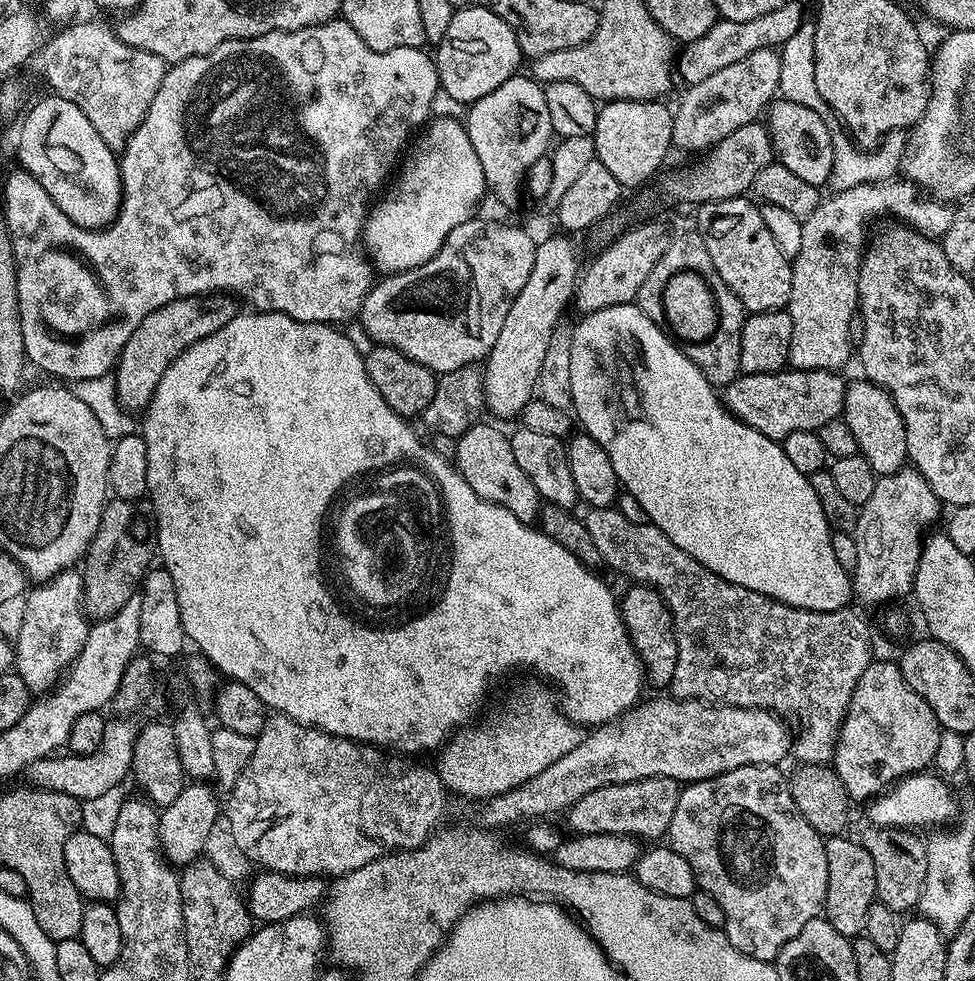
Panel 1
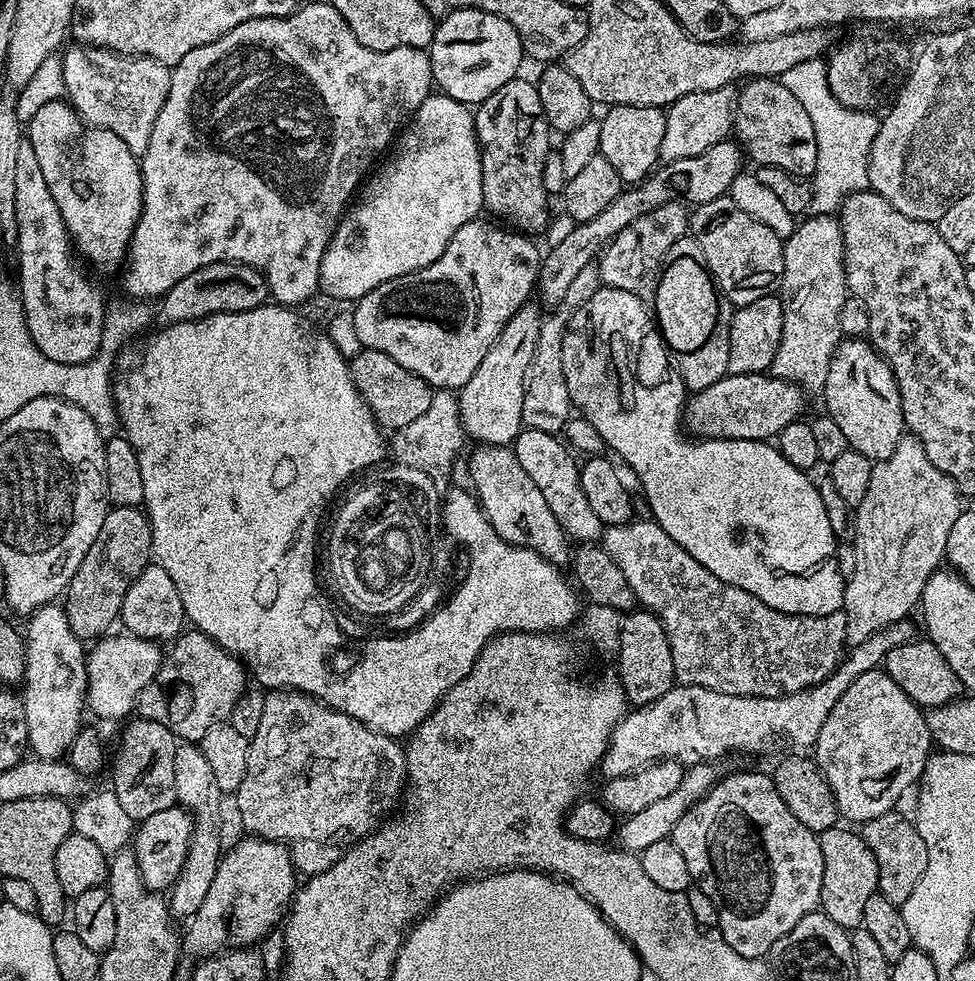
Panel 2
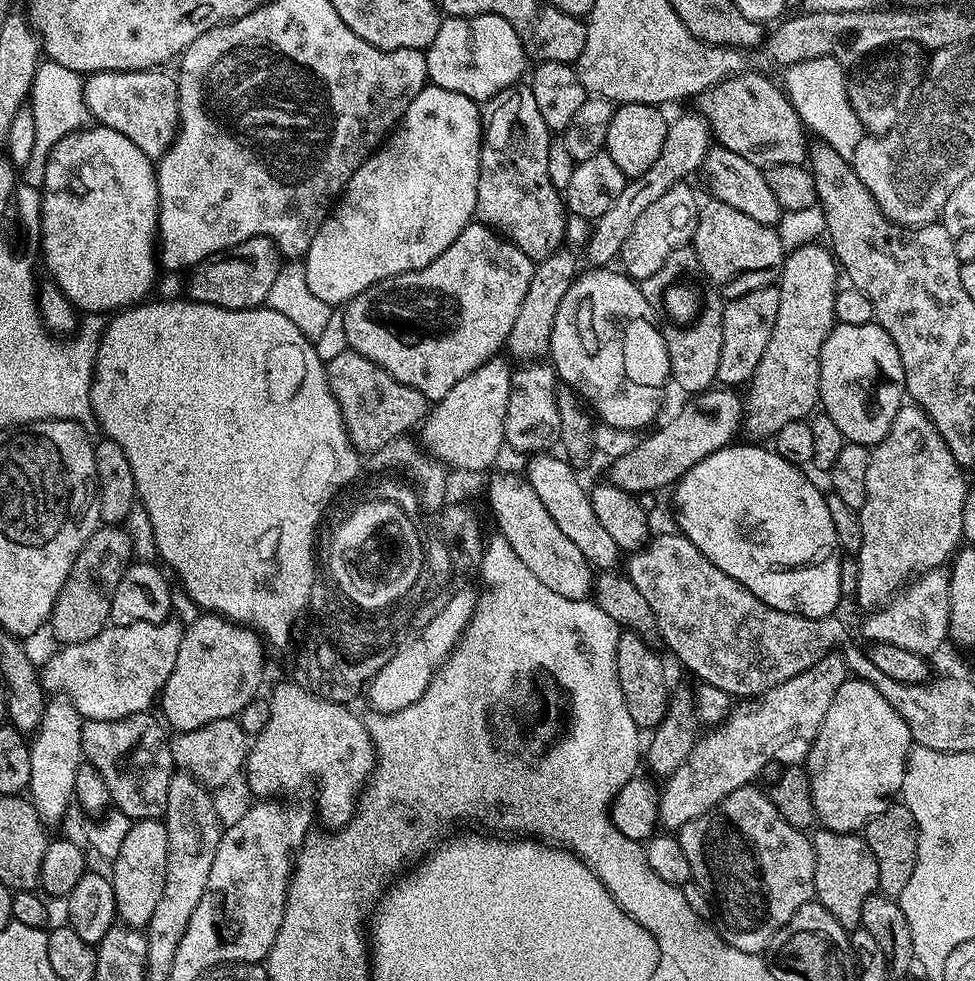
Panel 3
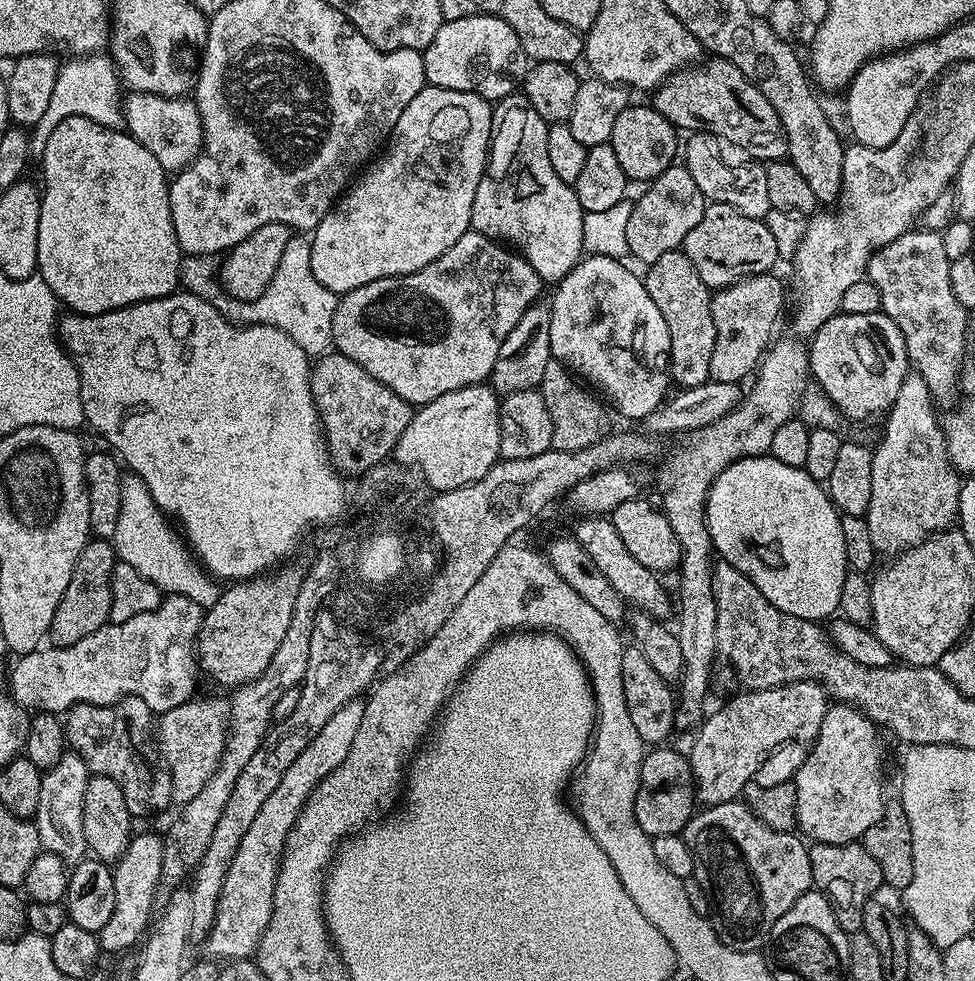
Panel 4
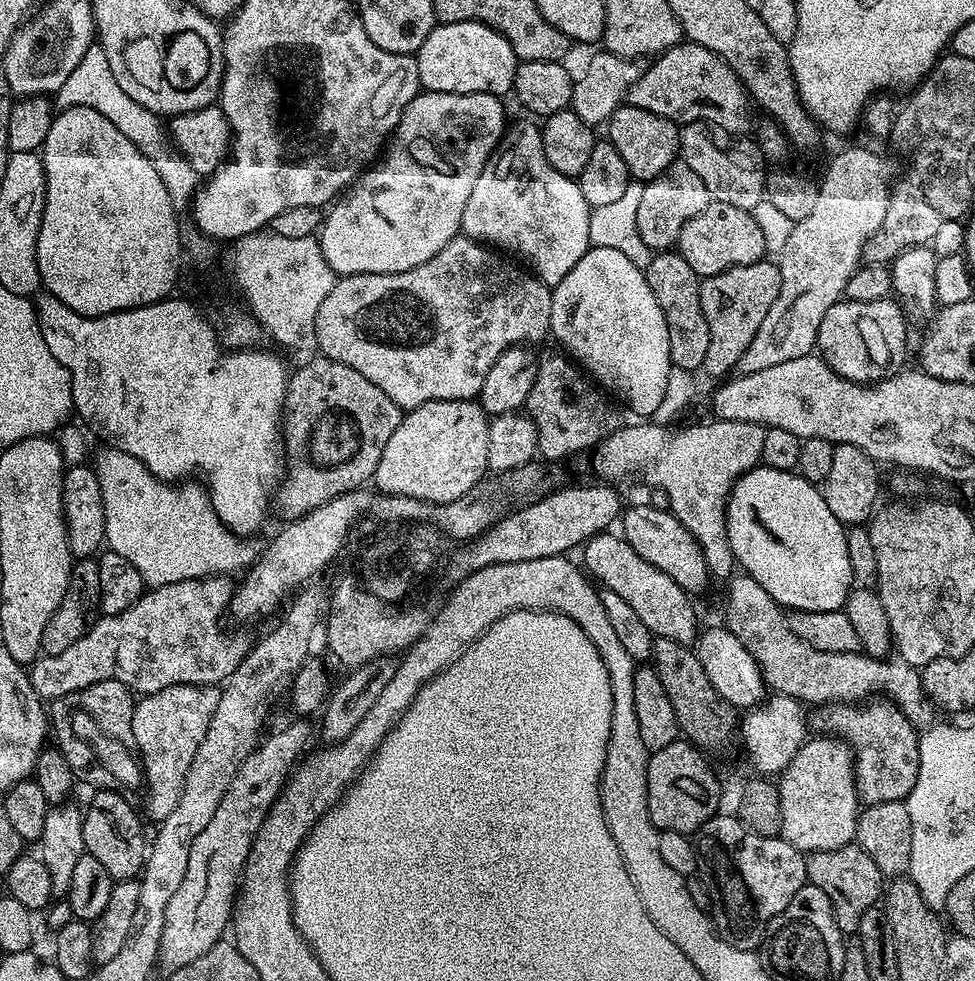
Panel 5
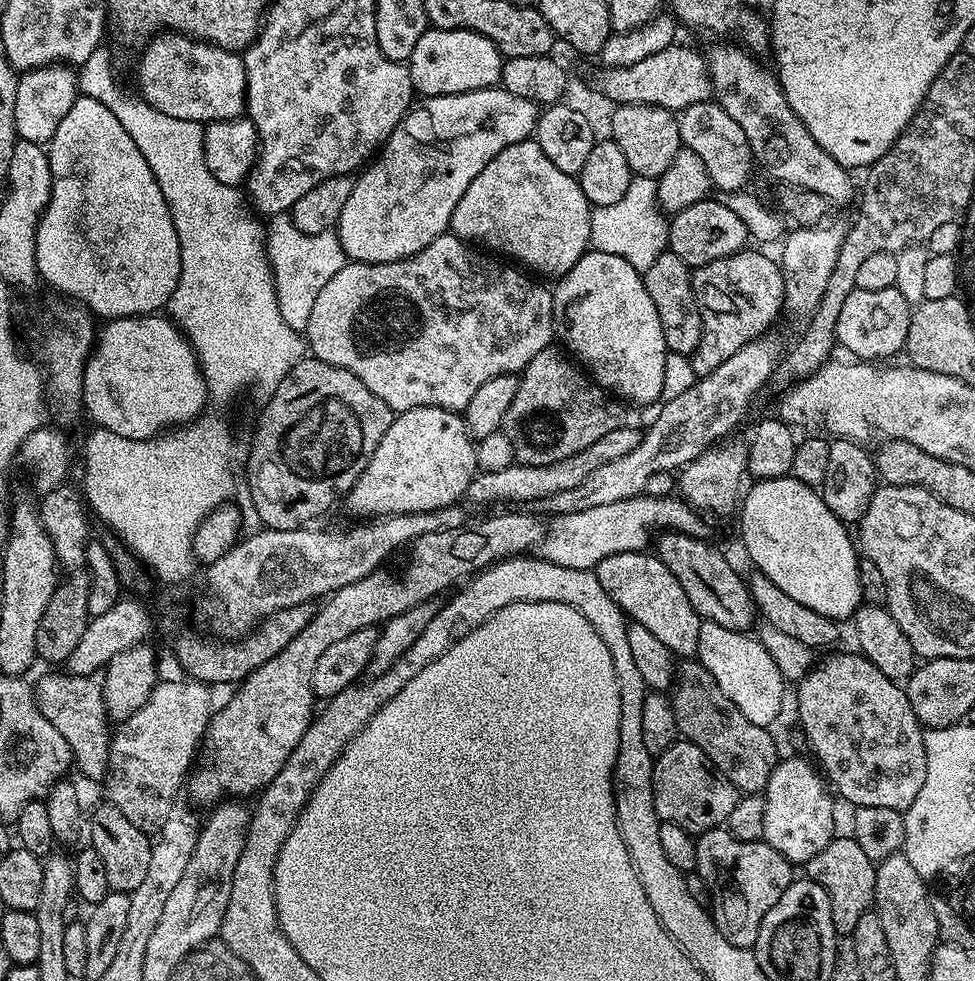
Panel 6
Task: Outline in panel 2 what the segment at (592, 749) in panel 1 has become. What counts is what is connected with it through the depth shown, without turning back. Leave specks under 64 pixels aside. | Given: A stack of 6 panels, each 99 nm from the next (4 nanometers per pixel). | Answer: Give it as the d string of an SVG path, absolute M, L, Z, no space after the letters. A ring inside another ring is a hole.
M908 622L891 624L885 631L878 631L862 645L851 649L850 654L845 655L839 663L839 667L833 674L811 690L796 692L792 695L778 697L739 696L738 694L722 694L718 690L710 690L706 686L694 686L693 684L677 683L662 698L658 698L653 704L636 706L623 716L618 726L612 729L612 737L608 743L608 754L602 764L605 777L629 776L638 768L645 768L648 764L654 764L658 760L676 760L679 764L689 766L701 762L716 762L719 756L727 752L760 752L764 744L772 740L772 736L781 736L793 744L793 749L808 750L813 747L822 730L822 722L834 710L838 698L850 690L850 682L862 674L873 671L877 666L883 665L884 654L889 648L906 644L913 639L914 632Z

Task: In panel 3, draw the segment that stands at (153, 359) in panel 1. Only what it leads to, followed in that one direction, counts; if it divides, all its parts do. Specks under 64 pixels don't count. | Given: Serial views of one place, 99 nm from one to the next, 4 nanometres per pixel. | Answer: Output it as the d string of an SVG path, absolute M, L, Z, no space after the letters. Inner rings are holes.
M269 236L246 238L246 242L215 252L194 265L187 273L188 280L186 276L186 296L199 304L213 304L219 308L258 308L267 301L270 286L274 286L274 278L278 278L281 267L281 254Z

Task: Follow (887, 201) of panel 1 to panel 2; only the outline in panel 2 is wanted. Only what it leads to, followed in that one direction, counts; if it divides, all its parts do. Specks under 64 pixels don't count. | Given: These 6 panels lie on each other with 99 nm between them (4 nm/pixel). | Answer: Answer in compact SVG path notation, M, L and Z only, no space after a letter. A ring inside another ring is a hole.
M809 215L801 219L796 229L784 240L784 276L780 280L778 295L784 303L782 342L778 342L778 354L774 354L771 375L791 384L799 384L805 393L823 393L826 374L830 374L830 362L842 339L840 315L844 312L844 303L850 300L844 269L844 239L835 215Z

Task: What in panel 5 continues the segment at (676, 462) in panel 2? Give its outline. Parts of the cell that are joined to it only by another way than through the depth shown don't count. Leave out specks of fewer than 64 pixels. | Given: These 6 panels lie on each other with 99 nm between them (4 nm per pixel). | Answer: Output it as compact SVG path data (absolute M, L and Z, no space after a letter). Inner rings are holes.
M589 247L588 252L552 288L552 326L551 335L561 344L563 351L585 373L590 374L601 389L607 390L613 397L621 396L632 408L655 409L658 394L666 390L666 382L672 373L670 358L670 334L666 330L666 314L650 290L650 282L644 277L644 269L639 268L626 254L619 250ZM752 468L732 487L726 530L733 561L785 610L841 610L852 583L845 525L830 514L823 491L795 471Z

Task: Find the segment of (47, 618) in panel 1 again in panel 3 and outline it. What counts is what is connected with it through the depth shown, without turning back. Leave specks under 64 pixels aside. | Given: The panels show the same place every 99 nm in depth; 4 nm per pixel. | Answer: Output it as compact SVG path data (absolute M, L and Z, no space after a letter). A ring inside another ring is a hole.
M52 698L44 705L42 722L30 740L30 782L27 791L32 805L44 820L45 825L53 826L74 804L74 780L82 763L82 730L84 720L67 698Z

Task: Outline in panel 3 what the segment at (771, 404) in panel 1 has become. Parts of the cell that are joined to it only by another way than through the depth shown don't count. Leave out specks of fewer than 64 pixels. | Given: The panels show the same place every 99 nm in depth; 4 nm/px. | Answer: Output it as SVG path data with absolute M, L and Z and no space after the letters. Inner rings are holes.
M716 386L707 392L701 392L695 397L693 404L688 404L673 420L668 420L661 426L657 432L649 431L648 437L637 439L634 450L629 450L626 454L622 454L622 458L611 461L612 476L611 483L618 485L622 490L639 494L646 491L659 493L660 488L675 485L681 476L694 467L698 462L702 462L702 458L706 458L710 454L714 454L718 450L729 447L737 439L736 431L741 431L744 422L744 406L745 401L742 399L741 393L733 390L728 386Z

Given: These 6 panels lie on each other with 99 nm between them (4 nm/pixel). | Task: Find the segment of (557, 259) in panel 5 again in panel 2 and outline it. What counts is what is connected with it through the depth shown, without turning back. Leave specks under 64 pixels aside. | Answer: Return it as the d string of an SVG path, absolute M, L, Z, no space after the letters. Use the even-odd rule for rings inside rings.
M523 78L506 82L502 90L479 104L474 119L476 139L480 141L484 208L492 211L493 217L501 216L496 217L501 221L509 220L504 222L513 229L525 234L543 233L550 219L550 197L542 186L542 166L550 151L550 129L535 83Z

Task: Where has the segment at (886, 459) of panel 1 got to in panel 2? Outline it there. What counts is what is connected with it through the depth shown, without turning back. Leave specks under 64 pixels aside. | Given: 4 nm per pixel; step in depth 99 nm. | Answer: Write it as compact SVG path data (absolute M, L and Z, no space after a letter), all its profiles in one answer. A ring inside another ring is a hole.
M841 339L822 393L826 415L838 422L849 447L871 460L889 458L906 432L898 382L887 360L867 339Z

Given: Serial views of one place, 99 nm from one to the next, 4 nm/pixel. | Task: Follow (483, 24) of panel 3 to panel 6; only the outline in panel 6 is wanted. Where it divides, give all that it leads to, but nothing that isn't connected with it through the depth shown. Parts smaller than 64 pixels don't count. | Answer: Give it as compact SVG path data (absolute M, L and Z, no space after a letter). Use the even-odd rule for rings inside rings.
M429 27L428 31L422 34L422 38L418 38L418 42L414 45L414 54L410 54L406 63L413 89L421 97L426 97L457 96L463 92L497 87L504 61L505 57L500 55L498 46L482 34L470 30L442 30L441 28Z

